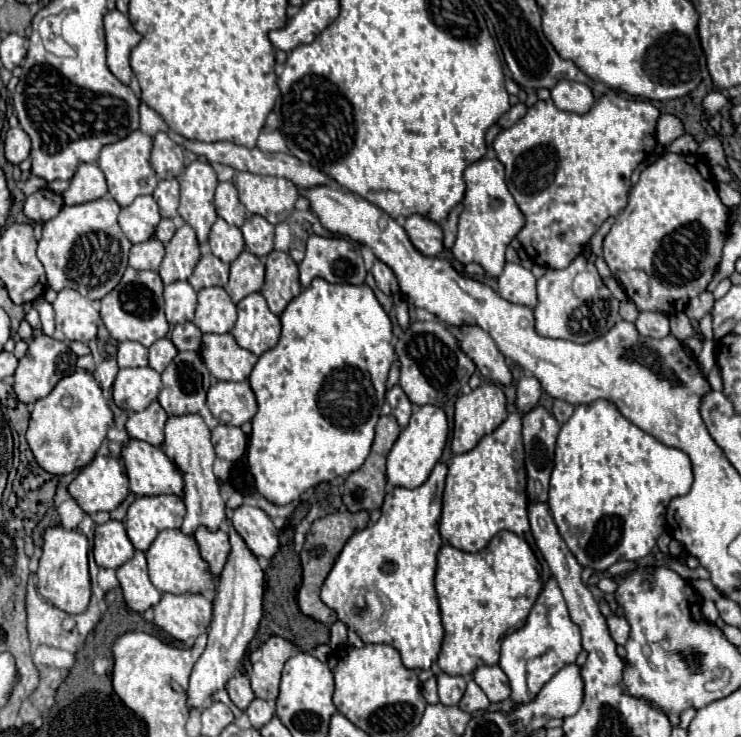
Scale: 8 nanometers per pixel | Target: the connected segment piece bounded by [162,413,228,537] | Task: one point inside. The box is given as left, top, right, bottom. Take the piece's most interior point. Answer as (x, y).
(187, 443)

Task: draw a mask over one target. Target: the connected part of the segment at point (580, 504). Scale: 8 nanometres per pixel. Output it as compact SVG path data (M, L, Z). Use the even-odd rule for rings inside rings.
M598 399L588 405L578 405L574 415L562 425L550 475L548 507L562 539L578 563L606 575L608 567L616 561L638 561L652 551L658 537L664 533L666 507L670 499L686 495L690 485L692 465L686 453L656 441L652 435L624 419L616 405Z

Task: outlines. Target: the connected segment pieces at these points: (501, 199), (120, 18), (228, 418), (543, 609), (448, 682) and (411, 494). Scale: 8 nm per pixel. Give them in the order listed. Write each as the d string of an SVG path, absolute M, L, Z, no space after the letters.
M480 159L466 167L464 211L458 219L458 237L452 255L462 263L480 263L488 277L498 277L504 269L504 251L516 233L524 227L522 211L504 183L504 165L498 159Z
M110 11L104 17L106 29L106 47L108 47L108 67L116 79L124 85L130 85L132 69L130 69L130 51L140 43L142 35L136 33L130 19L120 11Z
M218 381L208 389L206 405L210 413L224 425L250 421L256 415L256 397L248 381Z
M550 577L544 583L534 607L530 609L530 613L526 617L526 623L520 629L508 633L502 639L498 665L508 675L508 683L510 683L510 689L512 689L510 701L514 703L514 707L518 707L526 701L534 701L538 691L566 663L574 663L580 651L582 651L580 629L578 629L578 625L574 625L574 621L568 615L566 601L562 597L562 591L556 583L556 579Z
M438 673L436 675L436 685L438 685L438 697L440 703L450 707L450 705L458 705L464 689L466 689L466 681L460 675L448 675L448 673Z
M430 481L418 489L394 487L386 493L380 513L382 515L374 525L368 525L364 531L356 531L346 541L322 585L320 597L330 609L336 611L340 621L346 621L344 601L352 587L380 589L392 605L388 619L376 631L360 635L360 639L364 643L392 645L408 669L430 669L432 661L436 661L440 653L444 637L434 589L436 555L442 545L438 531L440 501L436 497L436 487Z

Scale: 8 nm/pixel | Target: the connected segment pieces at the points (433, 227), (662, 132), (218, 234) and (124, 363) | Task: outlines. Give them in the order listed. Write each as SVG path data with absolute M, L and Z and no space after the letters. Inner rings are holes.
M412 215L406 219L406 225L404 225L412 245L424 253L424 255L440 255L444 245L444 233L442 233L442 227L434 221L430 221L428 217L422 217L422 215Z
M660 115L656 139L660 145L670 145L674 139L684 135L684 125L676 115Z
M218 217L210 229L210 249L220 261L232 263L244 249L242 231L236 225L228 225L224 219Z
M124 341L118 345L120 367L144 367L148 365L148 349L136 341Z

